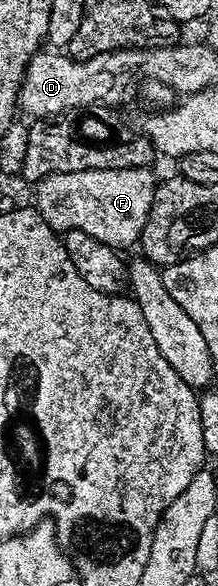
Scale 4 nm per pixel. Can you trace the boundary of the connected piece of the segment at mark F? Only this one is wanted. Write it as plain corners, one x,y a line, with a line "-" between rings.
145,167
46,175
46,179
35,182
34,207
58,235
77,229
120,251
123,250
123,245
135,246
146,227
158,184
157,178
152,178
152,171

